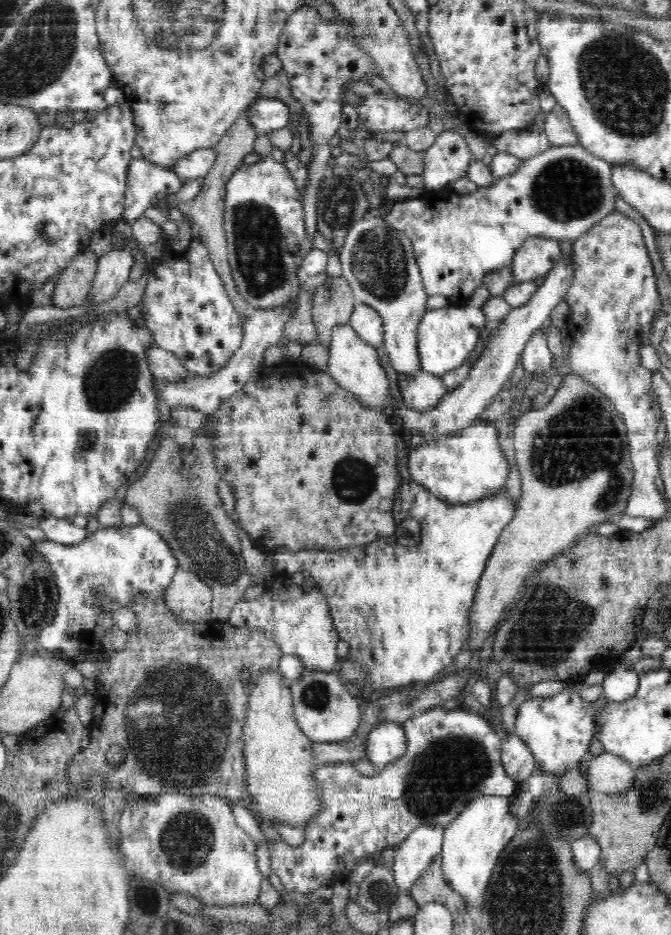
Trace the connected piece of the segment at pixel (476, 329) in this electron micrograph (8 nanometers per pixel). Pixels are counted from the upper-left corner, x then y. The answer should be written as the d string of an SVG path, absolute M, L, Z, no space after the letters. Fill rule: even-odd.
M482 284L476 289L472 300L466 305L449 306L448 308L427 310L420 318L417 330L417 347L420 354L422 371L432 375L442 376L463 366L470 357L470 352L476 348L480 330L488 324L482 306L489 300L490 291Z

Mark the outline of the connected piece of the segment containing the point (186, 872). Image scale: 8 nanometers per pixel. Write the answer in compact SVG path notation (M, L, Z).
M168 793L157 795L155 798L140 796L125 802L125 807L119 819L119 830L122 836L122 852L124 853L124 866L128 869L128 874L136 876L136 878L142 878L144 880L150 880L159 884L163 889L170 892L185 892L194 898L197 898L201 904L252 904L253 901L258 898L260 892L260 882L262 882L263 876L258 871L256 865L256 850L257 844L248 832L242 830L240 826L236 824L230 802L225 798L216 795L183 795L180 793Z

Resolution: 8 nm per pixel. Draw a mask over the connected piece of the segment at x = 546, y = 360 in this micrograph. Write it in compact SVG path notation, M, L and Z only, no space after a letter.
M536 330L532 334L532 338L528 340L521 357L522 367L527 372L527 376L531 374L541 374L551 368L553 355L548 349L549 339Z

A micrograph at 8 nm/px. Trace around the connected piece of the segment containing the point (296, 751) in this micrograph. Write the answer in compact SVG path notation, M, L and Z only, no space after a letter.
M264 670L258 686L251 692L248 700L248 716L243 727L245 772L248 772L248 794L256 800L256 810L266 820L280 820L284 824L302 827L318 814L321 790L316 781L310 778L310 772L316 768L310 764L314 755L314 742L298 727L293 712L293 696L290 682L279 671Z

